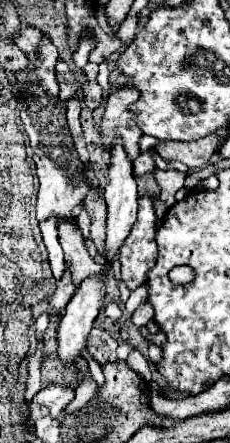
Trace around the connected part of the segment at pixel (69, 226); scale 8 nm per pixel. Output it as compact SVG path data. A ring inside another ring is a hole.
M74 218L72 220L58 220L58 240L64 250L64 258L66 258L66 264L70 266L76 286L84 278L88 278L90 274L100 274L102 264L96 264L90 258L90 254L84 246L84 238L82 238Z

